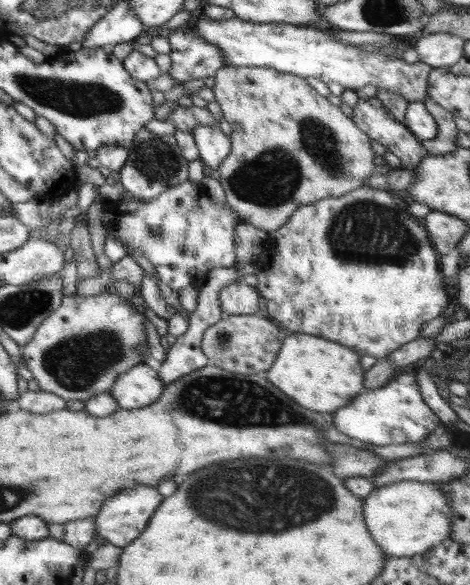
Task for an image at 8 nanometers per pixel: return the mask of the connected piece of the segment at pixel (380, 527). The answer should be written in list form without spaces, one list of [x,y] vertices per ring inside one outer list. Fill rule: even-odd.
[[[399,481],[372,490],[364,501],[364,524],[388,557],[406,558],[450,539],[452,504],[438,482]]]

